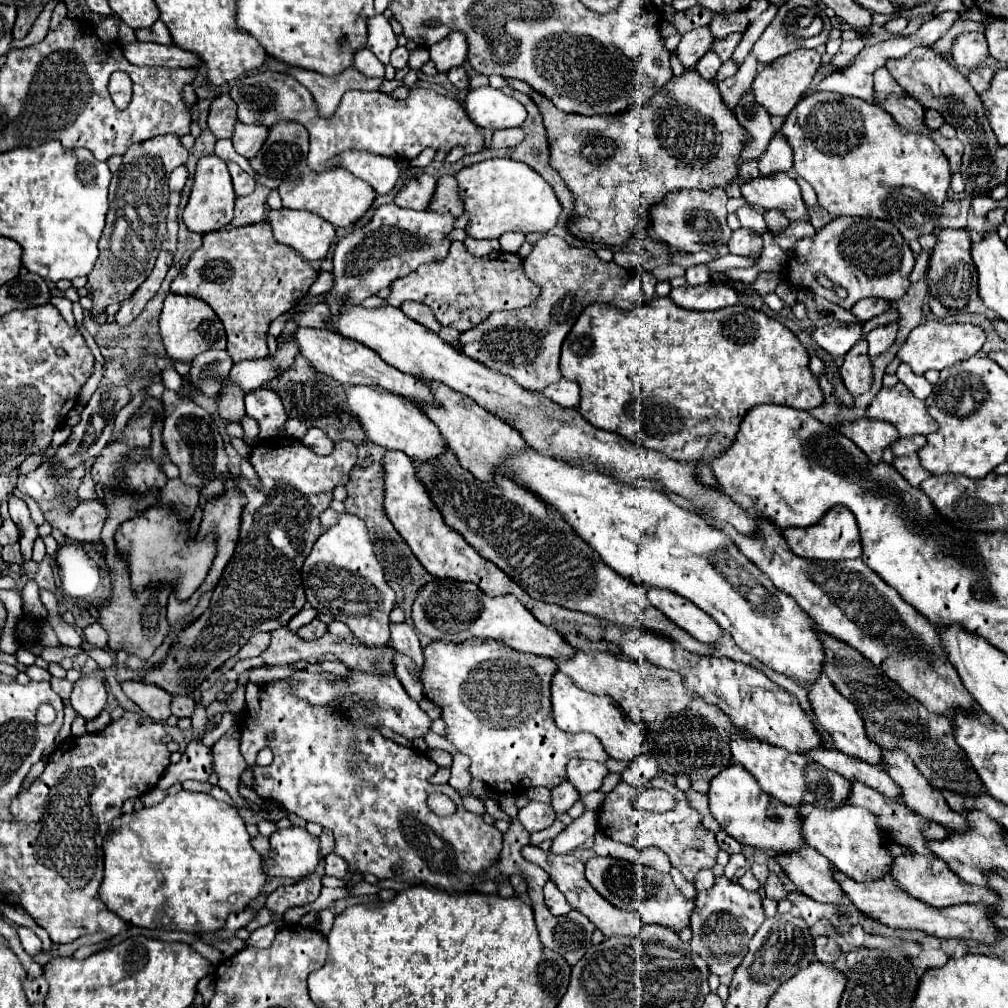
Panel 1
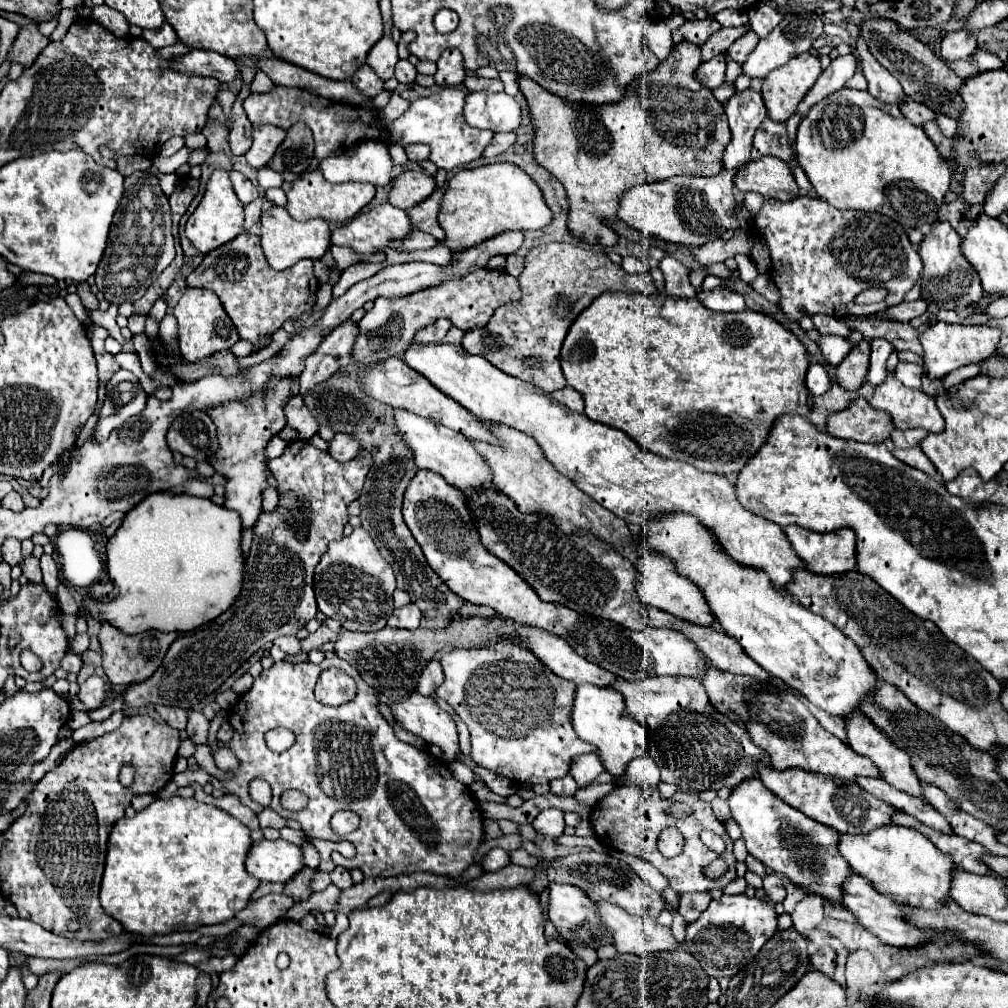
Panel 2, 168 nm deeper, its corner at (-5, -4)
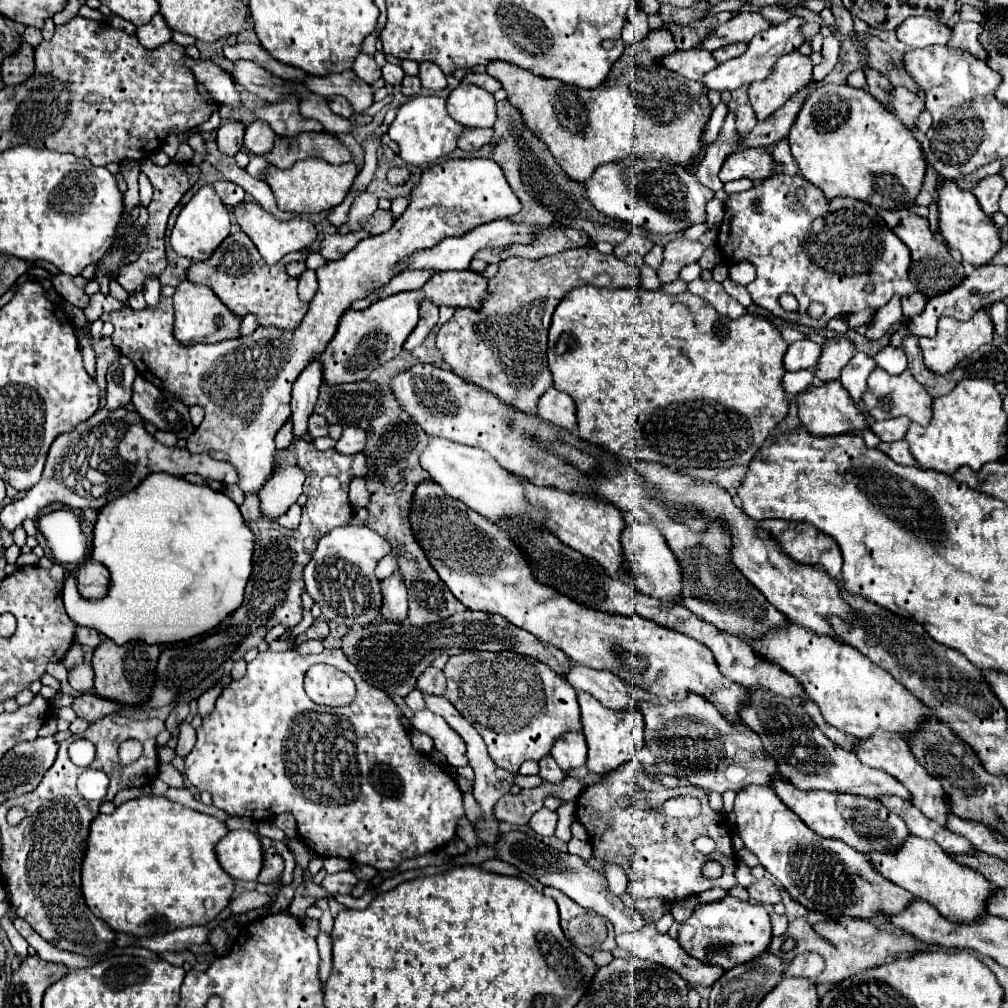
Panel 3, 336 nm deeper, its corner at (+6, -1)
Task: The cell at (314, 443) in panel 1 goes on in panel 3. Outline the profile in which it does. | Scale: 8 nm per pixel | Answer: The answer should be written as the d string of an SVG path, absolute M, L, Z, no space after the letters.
M346 426L344 434L336 442L336 450L340 454L358 454L364 450L364 446L366 446L366 432L354 426Z

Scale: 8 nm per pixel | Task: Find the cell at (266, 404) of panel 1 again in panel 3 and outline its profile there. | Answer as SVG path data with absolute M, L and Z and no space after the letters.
M312 414L310 420L308 420L308 434L312 438L320 438L320 436L326 436L328 434L328 422L326 418L318 416L318 414Z

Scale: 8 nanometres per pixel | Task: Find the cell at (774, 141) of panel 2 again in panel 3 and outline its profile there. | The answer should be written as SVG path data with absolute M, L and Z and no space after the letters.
M750 104L738 106L734 114L736 114L736 130L738 130L740 134L746 134L746 130L754 128L754 124L758 122L758 120L754 118L754 110L752 110Z

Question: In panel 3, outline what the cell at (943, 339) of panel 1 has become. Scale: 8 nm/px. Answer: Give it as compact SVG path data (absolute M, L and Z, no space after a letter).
M978 310L966 322L942 316L938 320L938 332L936 332L936 336L920 340L920 348L922 348L922 354L924 354L924 364L932 372L936 372L936 374L948 374L962 358L966 358L972 352L976 352L982 344L992 342L992 334L994 334L994 322L992 322L992 318L990 318L990 314L986 310Z

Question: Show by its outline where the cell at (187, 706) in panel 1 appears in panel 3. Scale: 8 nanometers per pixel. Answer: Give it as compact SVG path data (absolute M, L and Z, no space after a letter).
M182 722L176 754L178 756L188 756L188 752L194 748L194 742L196 742L196 730L190 726L190 722Z

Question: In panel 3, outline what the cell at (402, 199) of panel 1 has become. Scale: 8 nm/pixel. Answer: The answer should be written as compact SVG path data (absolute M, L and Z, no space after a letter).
M390 166L390 170L388 170L388 182L390 182L392 186L404 184L408 178L410 178L408 168L404 168L404 166Z

